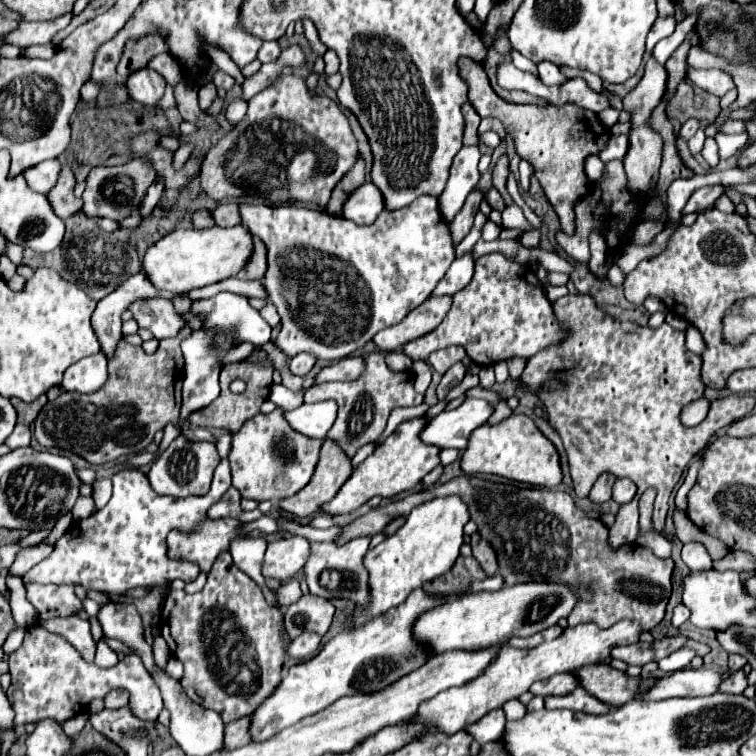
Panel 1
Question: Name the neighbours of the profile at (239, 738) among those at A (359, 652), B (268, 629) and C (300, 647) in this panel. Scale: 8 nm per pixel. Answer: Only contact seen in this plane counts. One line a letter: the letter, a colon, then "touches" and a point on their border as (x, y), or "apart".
A: touches (248, 729)
B: touches (236, 719)
C: apart

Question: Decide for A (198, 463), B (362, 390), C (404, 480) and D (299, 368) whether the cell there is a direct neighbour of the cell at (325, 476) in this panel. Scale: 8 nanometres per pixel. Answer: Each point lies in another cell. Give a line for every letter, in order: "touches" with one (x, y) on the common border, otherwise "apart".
A: apart
B: touches (340, 445)
C: touches (337, 490)
D: apart

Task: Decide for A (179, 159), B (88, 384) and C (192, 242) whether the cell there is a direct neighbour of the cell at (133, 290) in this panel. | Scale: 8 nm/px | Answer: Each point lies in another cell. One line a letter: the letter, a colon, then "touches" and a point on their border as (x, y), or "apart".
A: apart
B: touches (104, 353)
C: touches (157, 287)

